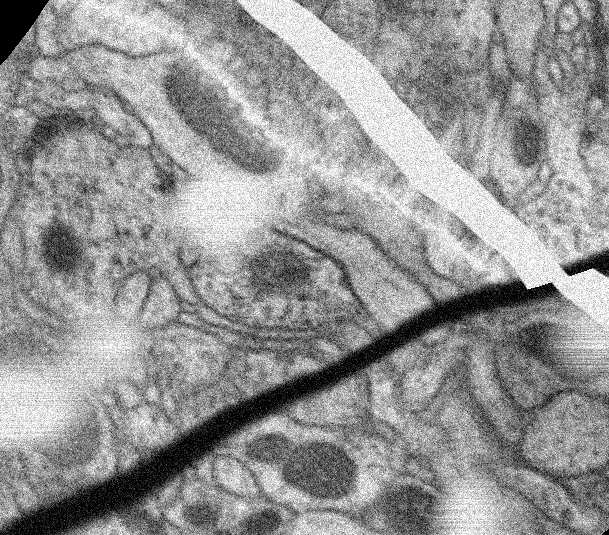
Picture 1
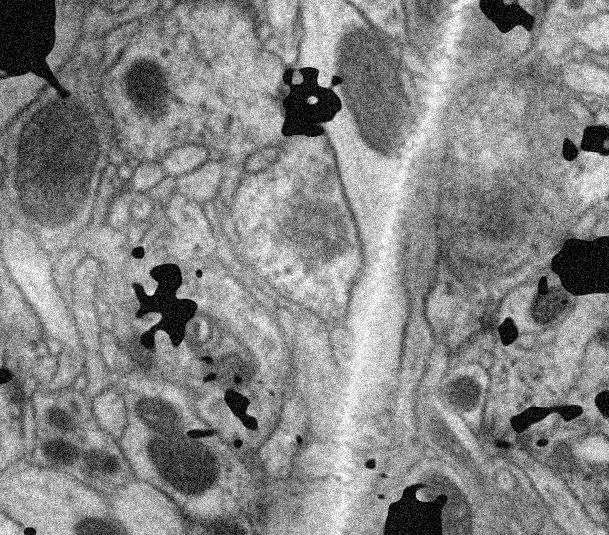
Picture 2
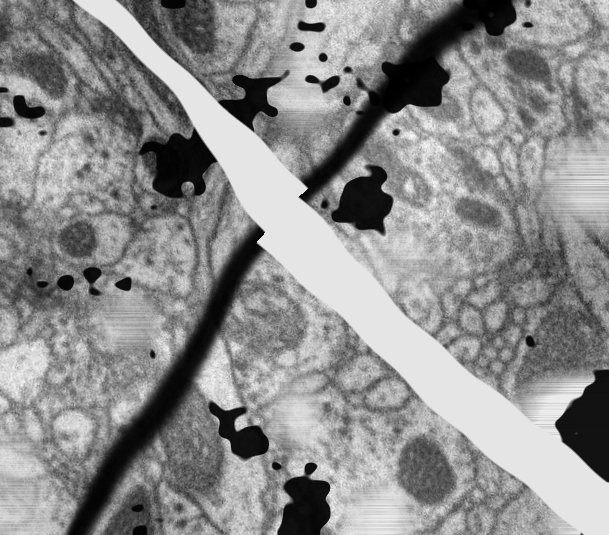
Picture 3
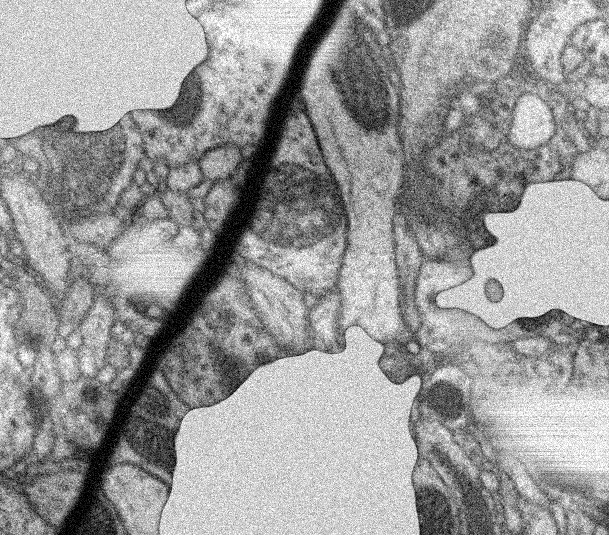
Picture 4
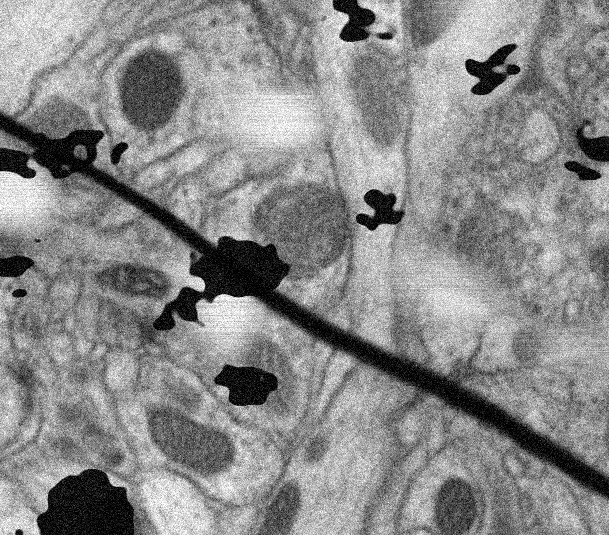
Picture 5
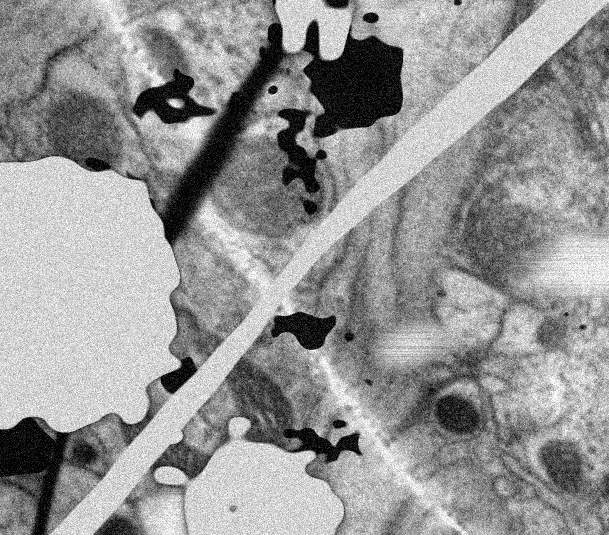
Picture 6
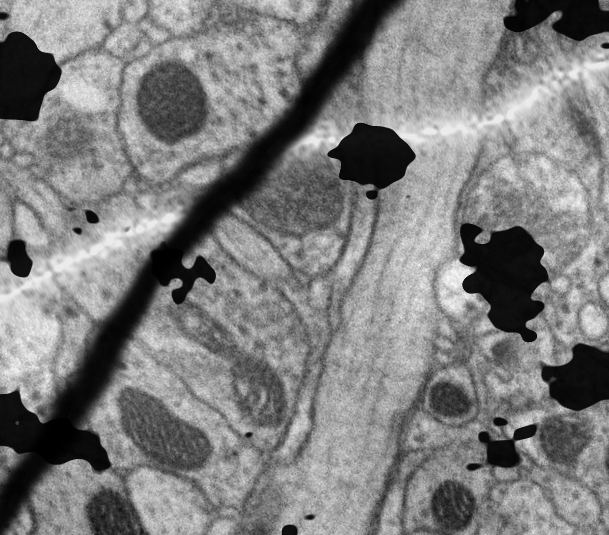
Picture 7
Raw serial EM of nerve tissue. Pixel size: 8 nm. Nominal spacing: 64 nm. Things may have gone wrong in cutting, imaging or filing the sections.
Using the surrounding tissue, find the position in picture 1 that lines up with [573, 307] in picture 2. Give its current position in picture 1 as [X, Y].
[546, 131]

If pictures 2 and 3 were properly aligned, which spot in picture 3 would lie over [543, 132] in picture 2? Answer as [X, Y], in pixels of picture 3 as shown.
[78, 415]

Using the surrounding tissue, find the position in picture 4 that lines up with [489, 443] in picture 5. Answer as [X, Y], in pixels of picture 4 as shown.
[462, 457]

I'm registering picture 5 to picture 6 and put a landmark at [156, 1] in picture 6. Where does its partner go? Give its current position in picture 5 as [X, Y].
[159, 23]

